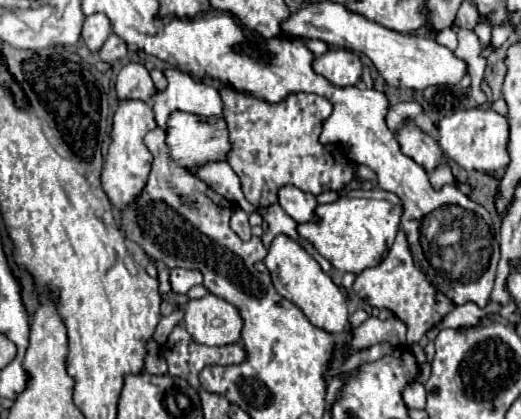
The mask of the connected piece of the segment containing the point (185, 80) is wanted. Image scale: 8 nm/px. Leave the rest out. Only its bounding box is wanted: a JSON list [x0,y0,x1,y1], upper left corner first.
[152,70,222,128]

